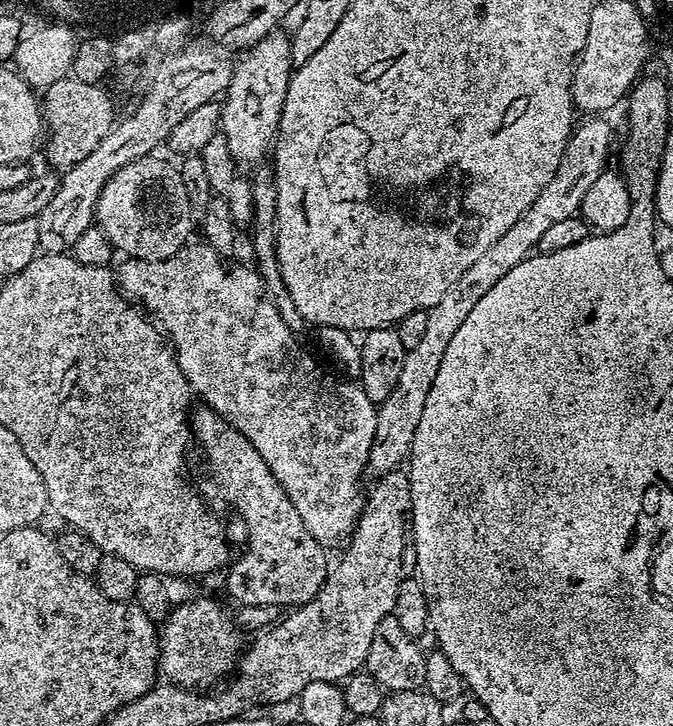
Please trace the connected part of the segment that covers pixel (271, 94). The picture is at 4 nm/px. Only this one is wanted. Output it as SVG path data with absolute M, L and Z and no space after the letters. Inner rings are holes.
M277 30L266 34L266 38L262 38L254 47L247 49L241 55L244 57L240 61L235 61L228 90L222 100L219 127L229 143L230 154L240 166L245 166L245 164L259 165L265 159L263 156L267 152L269 155L270 149L273 147L276 131L282 118L282 106L286 102L286 90L294 71L292 55L290 54L291 45L289 33L284 32L284 30Z

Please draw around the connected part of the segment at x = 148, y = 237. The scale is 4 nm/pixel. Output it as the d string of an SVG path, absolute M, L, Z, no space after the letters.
M159 155L143 156L118 170L102 186L102 194L96 203L95 223L110 238L113 249L117 253L125 252L125 257L134 260L161 260L170 258L170 254L177 252L179 248L189 243L188 236L194 231L194 225L190 218L189 197L186 194L186 186L182 186L179 167L175 163L167 164L159 160Z

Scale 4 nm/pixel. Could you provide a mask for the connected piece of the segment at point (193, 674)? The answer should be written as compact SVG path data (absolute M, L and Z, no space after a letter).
M200 596L197 600L188 600L185 604L177 603L172 612L159 629L160 637L160 666L169 681L189 690L204 690L217 682L223 681L235 669L241 655L240 632L232 621L232 616L216 600L207 600Z

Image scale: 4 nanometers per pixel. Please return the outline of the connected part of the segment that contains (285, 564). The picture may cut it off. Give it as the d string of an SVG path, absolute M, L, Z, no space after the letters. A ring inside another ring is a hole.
M193 407L190 412L190 427L192 440L200 443L200 448L204 451L204 464L208 467L208 477L204 480L203 491L213 492L222 503L229 504L240 515L240 520L244 523L245 530L248 531L248 549L237 560L235 557L231 561L226 572L228 577L225 578L224 584L228 587L229 594L237 600L240 606L276 607L279 610L291 610L310 602L310 598L318 594L325 578L328 577L329 553L324 545L317 542L314 534L306 530L306 525L302 522L302 517L298 515L298 510L294 510L294 502L290 502L278 478L270 474L270 466L266 466L262 454L258 454L258 450L254 450L251 442L238 430L234 430L234 426L230 426L230 422L223 420L213 408Z

